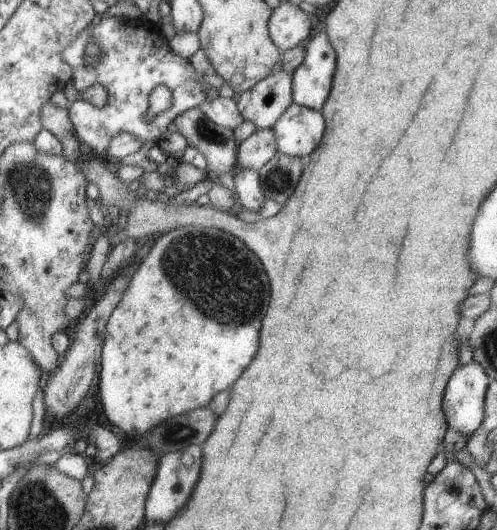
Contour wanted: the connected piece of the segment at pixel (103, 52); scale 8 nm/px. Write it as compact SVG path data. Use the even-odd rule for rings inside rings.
M115 16L102 17L94 27L85 26L83 31L79 31L79 35L61 51L61 61L67 63L73 69L73 75L70 78L73 87L78 92L85 91L91 85L101 85L107 91L107 100L102 107L95 107L87 101L76 99L68 106L69 119L74 127L77 138L83 145L85 152L93 155L95 158L101 158L102 162L109 164L107 158L107 145L111 143L111 137L115 137L117 133L127 132L135 135L142 143L147 141L155 141L159 139L159 135L166 131L167 125L173 121L175 115L179 115L181 111L189 108L197 108L197 105L205 99L207 89L219 89L224 81L213 73L199 73L195 71L195 67L189 62L189 58L177 57L171 53L169 44L157 30L155 22L142 21L141 19L130 19L119 21ZM88 43L96 43L99 46L99 59L93 67L86 69L83 61L83 49ZM163 85L167 87L171 93L171 105L169 108L153 116L153 119L145 121L145 113L149 105L148 97L151 91L157 86Z

